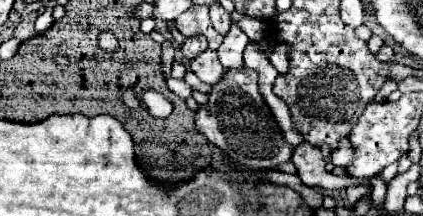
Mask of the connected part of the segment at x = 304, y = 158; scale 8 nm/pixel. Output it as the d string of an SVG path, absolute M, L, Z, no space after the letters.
M302 142L294 148L292 162L298 168L298 176L306 186L336 190L336 188L348 188L352 185L368 182L368 179L359 180L353 177L334 176L332 172L326 172L320 148L310 146L308 142Z

